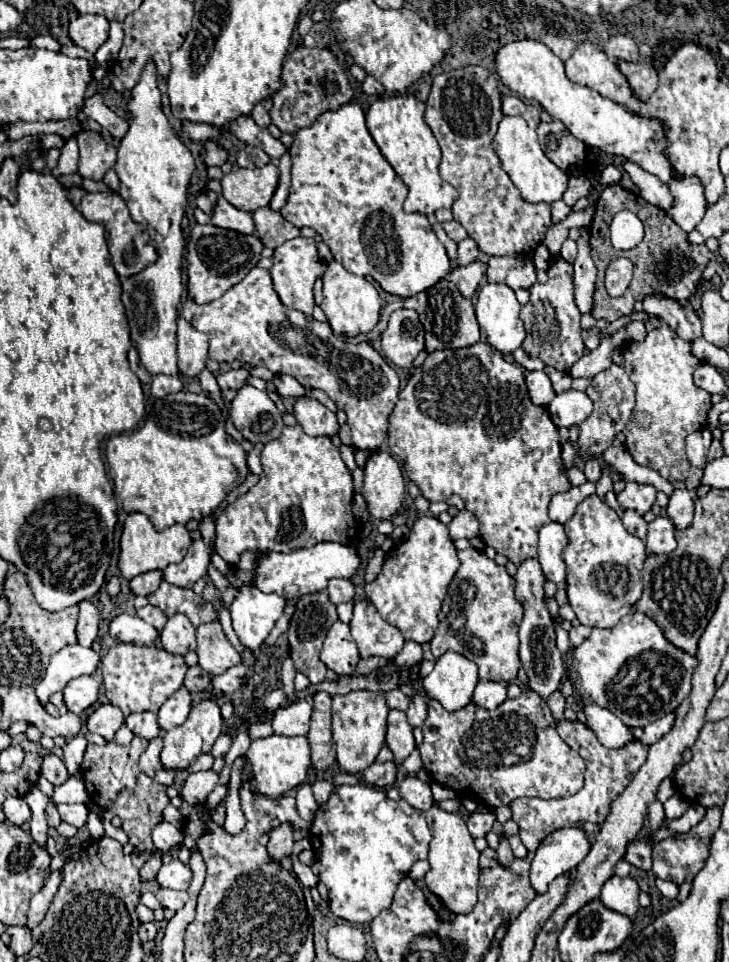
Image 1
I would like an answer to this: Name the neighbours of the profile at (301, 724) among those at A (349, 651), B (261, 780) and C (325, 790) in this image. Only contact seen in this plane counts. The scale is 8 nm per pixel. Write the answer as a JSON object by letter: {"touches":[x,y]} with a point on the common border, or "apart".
{"A":"apart","B":{"touches":[289,735]},"C":"apart"}

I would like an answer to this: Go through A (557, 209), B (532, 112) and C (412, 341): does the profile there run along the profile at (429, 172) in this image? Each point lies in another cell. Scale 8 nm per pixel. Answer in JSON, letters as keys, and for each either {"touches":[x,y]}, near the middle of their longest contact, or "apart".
{"A":"apart","B":"apart","C":"apart"}

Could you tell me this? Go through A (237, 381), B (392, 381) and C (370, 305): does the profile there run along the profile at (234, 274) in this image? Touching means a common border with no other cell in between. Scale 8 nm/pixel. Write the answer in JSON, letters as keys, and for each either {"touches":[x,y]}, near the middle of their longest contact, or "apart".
{"A":"apart","B":{"touches":[224,292]},"C":"apart"}

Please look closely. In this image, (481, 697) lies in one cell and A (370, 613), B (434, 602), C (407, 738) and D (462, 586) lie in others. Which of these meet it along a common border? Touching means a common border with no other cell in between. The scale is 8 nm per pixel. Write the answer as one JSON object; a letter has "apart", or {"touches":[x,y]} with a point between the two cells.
{"A":"apart","B":"apart","C":"apart","D":{"touches":[495,681]}}

